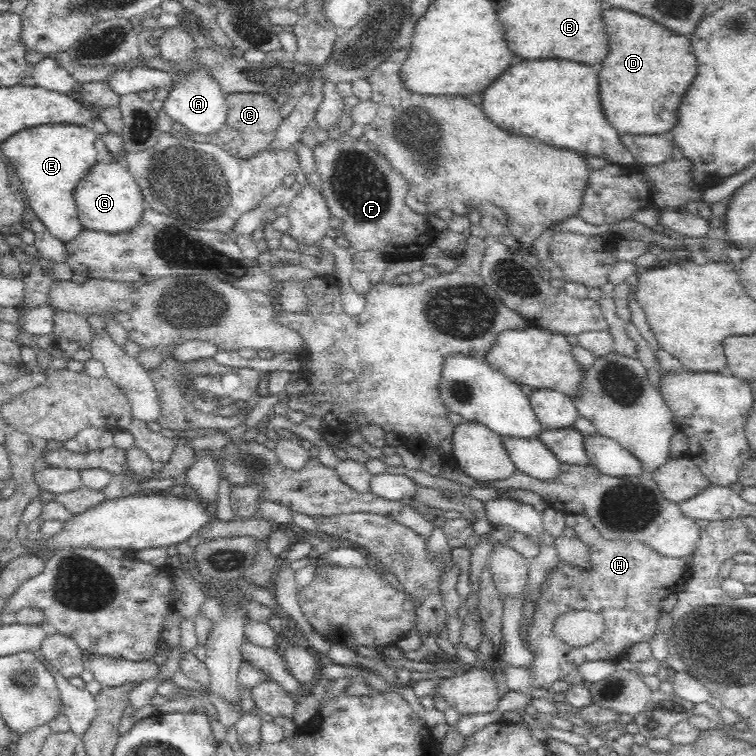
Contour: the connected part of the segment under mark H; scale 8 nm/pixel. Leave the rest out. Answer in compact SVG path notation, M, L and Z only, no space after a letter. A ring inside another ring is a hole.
M567 515L566 524L574 528L577 537L589 548L590 560L595 566L590 573L582 574L559 560L559 568L542 584L544 590L534 608L531 631L522 635L524 647L534 656L529 665L531 689L551 689L556 680L578 686L585 682L578 668L584 662L609 661L617 664L620 656L625 657L633 645L649 642L655 635L662 613L660 601L680 592L691 577L692 559L663 556L645 541L609 540L586 516ZM570 609L591 610L599 614L603 618L603 634L586 647L572 647L564 643L554 632L554 622Z

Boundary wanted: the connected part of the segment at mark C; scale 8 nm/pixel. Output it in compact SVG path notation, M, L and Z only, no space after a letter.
M238 92L224 95L224 105L226 105L226 120L218 131L208 136L200 136L188 130L182 123L173 121L170 133L176 136L180 134L182 138L196 140L196 142L215 144L238 160L249 160L257 156L274 140L277 126L282 120L281 106L274 97L268 94L256 94L256 92Z

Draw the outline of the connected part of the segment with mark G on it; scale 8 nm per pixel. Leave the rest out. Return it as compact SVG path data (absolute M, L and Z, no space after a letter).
M101 160L90 168L86 177L74 188L73 195L82 226L110 234L128 232L134 228L140 222L146 207L143 192L126 165L109 160Z

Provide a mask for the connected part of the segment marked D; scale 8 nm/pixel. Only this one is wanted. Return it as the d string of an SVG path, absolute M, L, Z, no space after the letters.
M605 6L602 21L610 38L610 54L599 70L600 99L608 122L620 135L670 133L678 126L680 104L698 74L690 39L625 8Z

